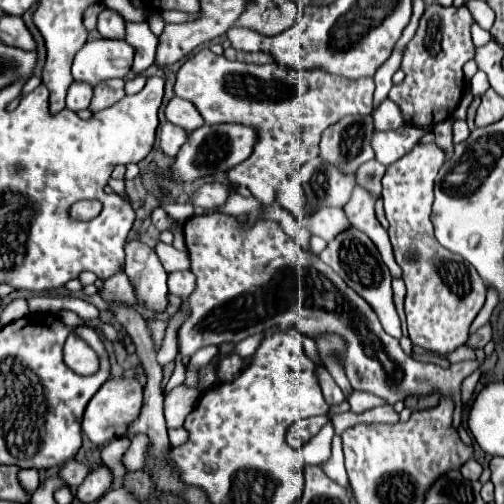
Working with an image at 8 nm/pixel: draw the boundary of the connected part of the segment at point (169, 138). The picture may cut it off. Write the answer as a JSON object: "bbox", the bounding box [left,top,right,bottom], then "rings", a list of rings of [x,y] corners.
{"bbox":[159,123,187,159],"rings":[[[165,123],[161,127],[161,137],[159,137],[159,147],[161,151],[169,157],[169,159],[175,159],[179,147],[185,143],[187,139],[187,131],[173,125],[173,123]]]}

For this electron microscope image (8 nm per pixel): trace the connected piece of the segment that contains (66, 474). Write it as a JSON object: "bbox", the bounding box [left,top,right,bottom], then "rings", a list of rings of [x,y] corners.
{"bbox":[59,461,91,487],"rings":[[[71,461],[71,463],[65,463],[61,469],[59,469],[59,479],[67,485],[67,487],[77,487],[83,483],[83,479],[87,477],[91,469],[83,463],[77,463],[77,461]]]}

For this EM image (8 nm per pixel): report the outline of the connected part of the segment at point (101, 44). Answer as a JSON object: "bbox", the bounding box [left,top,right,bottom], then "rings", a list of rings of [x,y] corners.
{"bbox":[73,39,135,83],"rings":[[[123,39],[87,41],[75,55],[73,77],[85,83],[125,77],[131,71],[135,49]]]}

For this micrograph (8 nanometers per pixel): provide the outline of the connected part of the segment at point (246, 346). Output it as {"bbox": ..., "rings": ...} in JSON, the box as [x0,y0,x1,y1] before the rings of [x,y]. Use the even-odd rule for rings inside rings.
{"bbox":[231,335,263,357],"rings":[[[255,335],[255,337],[249,337],[249,339],[243,339],[241,343],[235,345],[235,349],[231,353],[239,353],[239,357],[251,357],[259,345],[263,335]]]}

